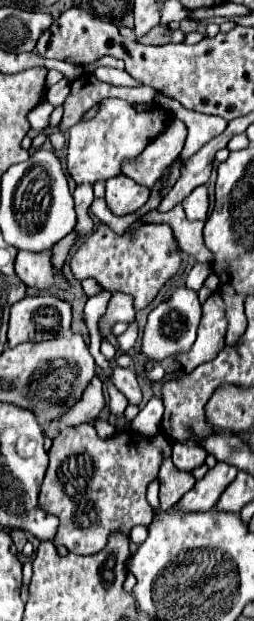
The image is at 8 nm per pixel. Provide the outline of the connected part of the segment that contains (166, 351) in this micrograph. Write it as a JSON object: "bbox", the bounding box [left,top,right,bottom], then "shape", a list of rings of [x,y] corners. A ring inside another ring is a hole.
{"bbox":[142,287,200,361],"shape":[[[188,287],[176,289],[166,305],[158,305],[148,315],[148,323],[146,323],[144,335],[142,335],[144,357],[148,361],[162,361],[162,359],[168,359],[168,357],[176,357],[180,353],[188,353],[194,339],[196,339],[198,323],[200,323],[198,293],[188,289]]]}

